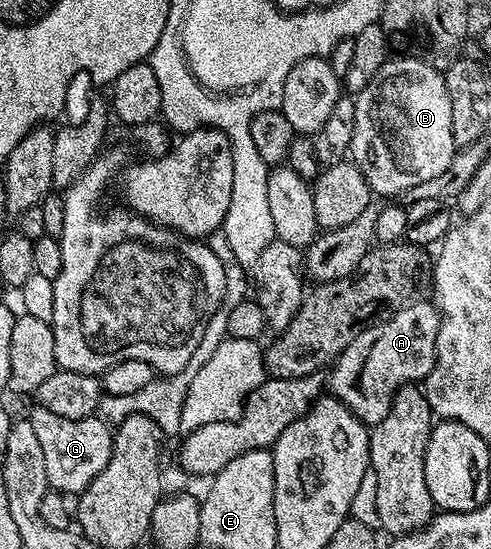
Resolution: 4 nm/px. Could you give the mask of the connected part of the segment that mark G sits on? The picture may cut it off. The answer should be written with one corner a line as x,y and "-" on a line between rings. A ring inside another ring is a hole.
41,406
34,408
35,412
29,415
33,430
37,433
41,450
45,456
45,473
47,482
54,490
60,493
78,493
85,490
109,465
111,456
112,428
106,427
104,420
99,417
90,417
83,420
70,420
51,413

